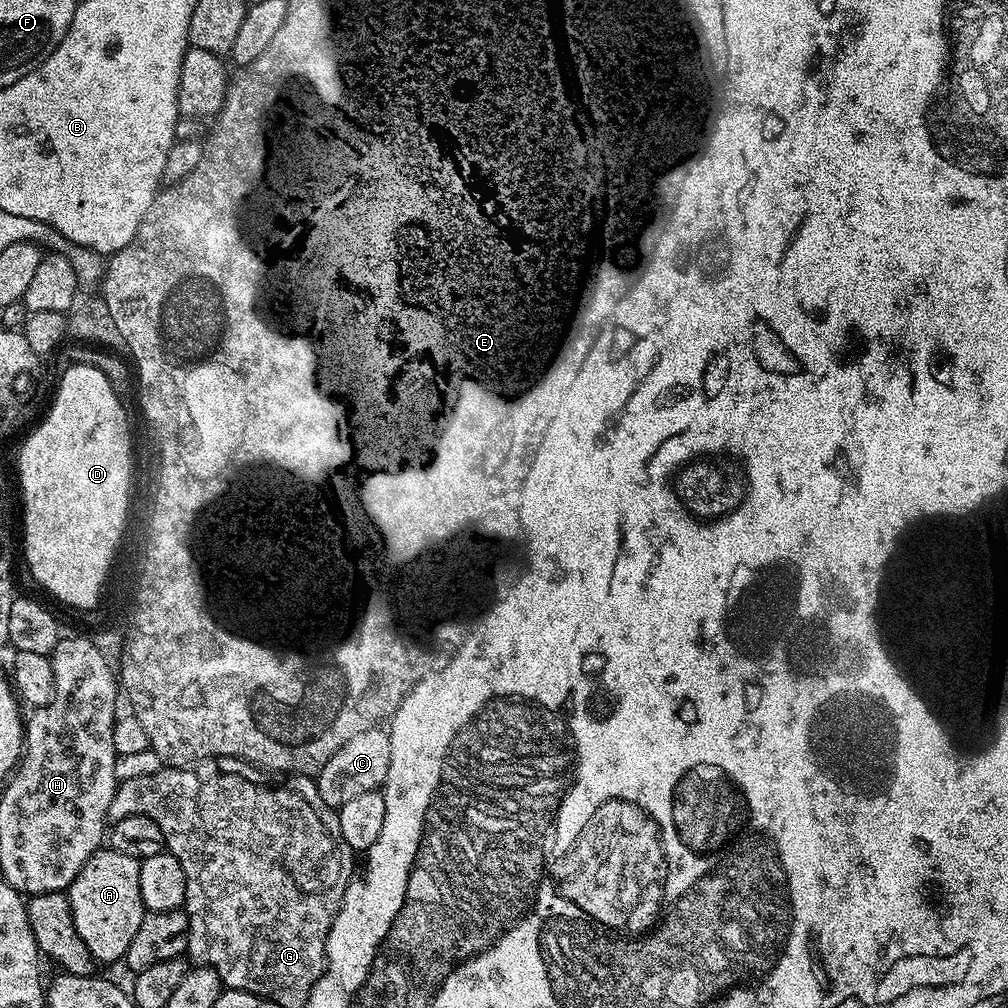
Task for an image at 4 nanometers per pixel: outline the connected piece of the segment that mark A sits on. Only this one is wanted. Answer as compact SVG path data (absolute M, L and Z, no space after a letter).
M104 846L89 858L66 889L72 921L82 942L86 942L86 950L90 950L93 961L100 963L101 960L104 964L112 964L115 960L120 962L126 950L130 950L130 942L134 934L138 934L138 926L142 926L142 918L146 915L142 886L138 886L139 873L140 861L130 854Z

